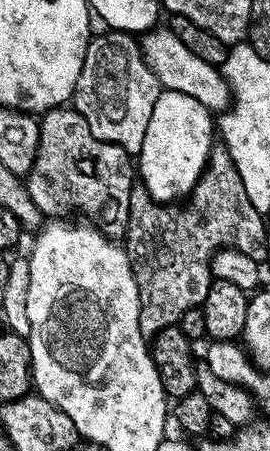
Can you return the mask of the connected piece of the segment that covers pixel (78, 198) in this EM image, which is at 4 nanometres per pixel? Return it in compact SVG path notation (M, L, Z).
M71 105L52 107L40 116L41 140L37 156L27 176L31 199L45 217L57 217L60 211L82 211L86 220L92 221L97 230L110 237L124 236L129 227L129 194L135 182L135 163L130 152L119 145L103 141L91 133L91 125Z

